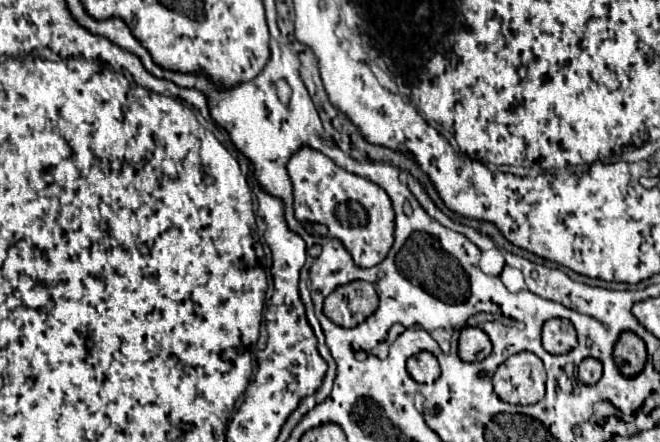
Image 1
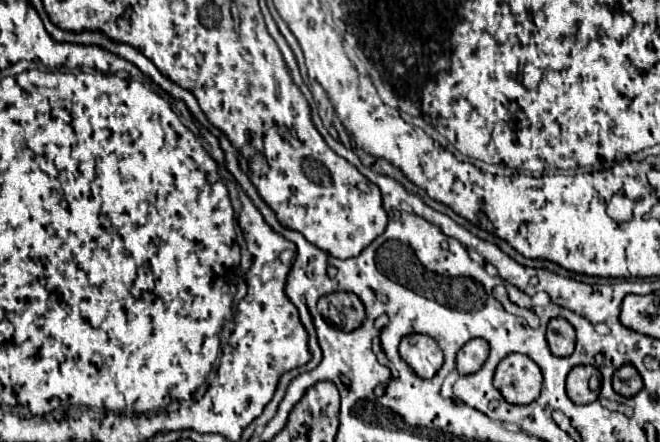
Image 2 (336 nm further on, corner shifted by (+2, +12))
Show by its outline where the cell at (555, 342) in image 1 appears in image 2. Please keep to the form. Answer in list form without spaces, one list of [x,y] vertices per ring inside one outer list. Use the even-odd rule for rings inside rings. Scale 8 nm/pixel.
[[[553,318],[547,326],[549,350],[555,356],[571,356],[575,350],[575,330],[565,318]]]

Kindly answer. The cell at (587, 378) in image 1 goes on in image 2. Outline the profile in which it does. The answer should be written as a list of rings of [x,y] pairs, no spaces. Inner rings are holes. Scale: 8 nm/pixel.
[[[575,366],[567,376],[567,396],[575,404],[591,404],[599,398],[601,380],[593,366]]]

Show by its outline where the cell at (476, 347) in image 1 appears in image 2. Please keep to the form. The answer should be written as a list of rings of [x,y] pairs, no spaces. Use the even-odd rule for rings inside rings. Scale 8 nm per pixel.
[[[483,338],[469,340],[457,354],[457,372],[459,374],[475,374],[489,356],[489,344]]]

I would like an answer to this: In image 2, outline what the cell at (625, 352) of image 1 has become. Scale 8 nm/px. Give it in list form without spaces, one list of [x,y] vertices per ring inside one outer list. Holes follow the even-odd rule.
[[[623,366],[613,374],[613,390],[625,398],[635,396],[643,388],[643,380],[633,366]]]

